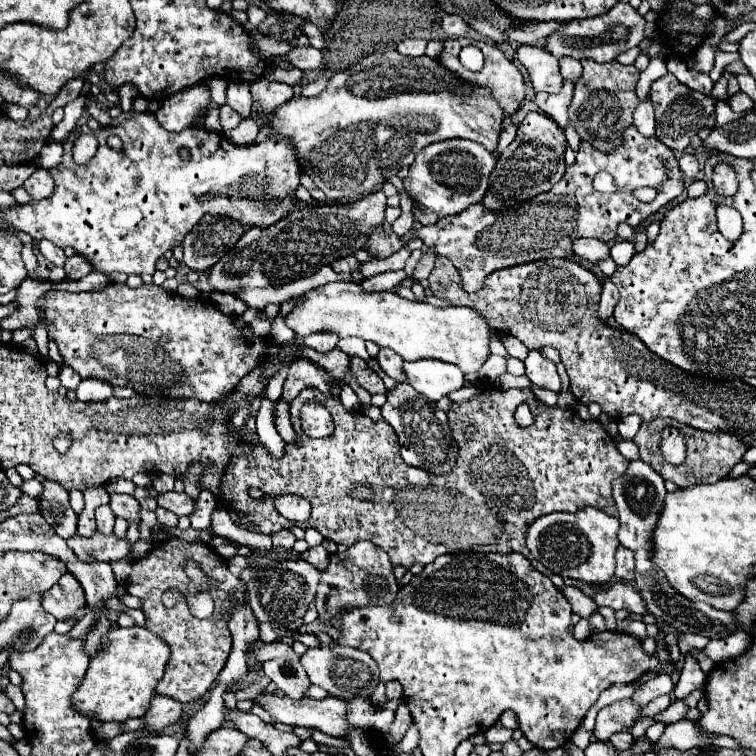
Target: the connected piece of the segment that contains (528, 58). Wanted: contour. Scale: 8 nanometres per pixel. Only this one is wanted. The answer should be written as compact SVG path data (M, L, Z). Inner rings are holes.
M521 45L517 49L517 59L525 67L529 81L533 83L533 89L537 93L539 91L547 91L547 93L561 91L563 77L559 73L559 63L553 55L549 55L547 51L543 51L539 47Z

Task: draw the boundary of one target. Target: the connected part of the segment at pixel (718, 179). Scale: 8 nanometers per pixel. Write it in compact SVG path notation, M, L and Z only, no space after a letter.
M719 163L715 165L715 171L713 171L713 187L715 187L715 193L719 195L735 195L737 191L737 179L733 175L733 169L725 163Z

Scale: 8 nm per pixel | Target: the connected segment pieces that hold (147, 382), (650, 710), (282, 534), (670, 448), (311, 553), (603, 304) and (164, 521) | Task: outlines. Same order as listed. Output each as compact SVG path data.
M109 283L105 289L91 293L51 289L45 293L41 309L47 335L57 343L67 367L75 369L83 379L97 377L113 387L131 387L141 395L219 401L257 367L269 347L265 339L257 337L255 341L251 327L241 317L221 313L207 299L185 299L157 285L143 283L131 289L127 283Z
M664 695L654 699L642 709L641 713L639 714L635 721L641 720L647 716L649 718L653 718L657 714L666 710L670 703L671 699L669 695Z
M281 529L281 531L273 533L273 545L281 545L281 547L291 549L293 543L295 543L295 535L289 529Z
M673 427L665 428L661 434L660 450L667 463L683 463L686 451L683 433Z
M323 545L309 547L307 551L299 553L299 557L301 557L303 561L311 563L311 565L313 565L315 569L319 569L319 571L325 571L325 567L327 567L327 563L329 563L329 553L325 551L325 547L323 547Z
M603 281L603 291L601 291L601 299L599 299L599 319L605 323L613 309L617 305L617 287L613 287L613 283Z
M157 507L157 521L161 523L161 525L167 525L167 527L175 527L177 525L177 521L179 521L179 517L175 515L175 513L171 513L171 511L165 511L165 509L161 509L161 507Z

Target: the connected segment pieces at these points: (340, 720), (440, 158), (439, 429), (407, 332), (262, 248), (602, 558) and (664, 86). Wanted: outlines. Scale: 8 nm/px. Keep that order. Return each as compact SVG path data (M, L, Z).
M263 693L255 697L253 703L261 705L279 723L319 729L333 737L345 737L347 727L349 727L347 703L337 697L327 697L321 701L303 697L301 701L293 701L289 697Z
M467 139L441 141L417 153L415 163L409 167L409 175L403 179L403 187L413 197L413 201L431 209L439 217L457 215L465 211L469 205L475 205L483 199L493 167L493 153L489 153L479 143Z
M399 383L395 389L387 391L387 401L381 407L381 415L395 429L401 443L401 459L407 465L437 475L453 469L453 463L457 459L457 443L451 437L445 411L439 411L433 401L425 399L409 383Z
M327 283L303 297L293 297L293 309L285 315L285 325L295 331L297 337L307 337L311 333L335 333L339 337L361 337L373 341L379 347L389 347L405 361L417 359L441 359L445 363L457 365L463 373L477 373L489 357L489 335L493 333L489 325L477 315L477 311L467 307L435 307L431 303L419 303L399 297L393 291L367 293L357 283Z
M375 191L349 203L295 209L265 229L251 227L245 231L243 239L237 241L233 251L211 267L211 273L207 275L209 285L215 291L233 293L239 287L281 287L299 277L311 277L323 265L331 265L333 261L363 249L367 231L385 221L385 209L385 193Z
M583 507L575 513L549 513L539 517L529 525L525 541L533 559L547 571L587 585L607 585L613 579L615 551L619 547L617 529L619 519L597 507Z
M671 73L653 81L649 97L651 97L653 109L655 109L657 139L661 139L673 151L685 151L695 141L697 133L703 129L707 117L715 111L715 101L711 97L685 87Z

